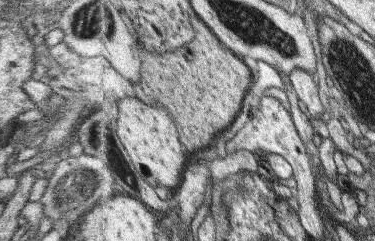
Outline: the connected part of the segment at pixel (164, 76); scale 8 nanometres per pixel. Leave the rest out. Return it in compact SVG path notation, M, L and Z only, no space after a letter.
M200 17L194 21L194 29L196 39L188 45L188 51L178 49L178 53L152 52L151 55L143 55L139 51L137 57L142 57L138 63L140 81L144 81L149 88L158 89L157 101L172 111L180 143L196 152L196 149L208 147L220 131L234 123L236 115L242 111L248 89L252 87L252 71Z

